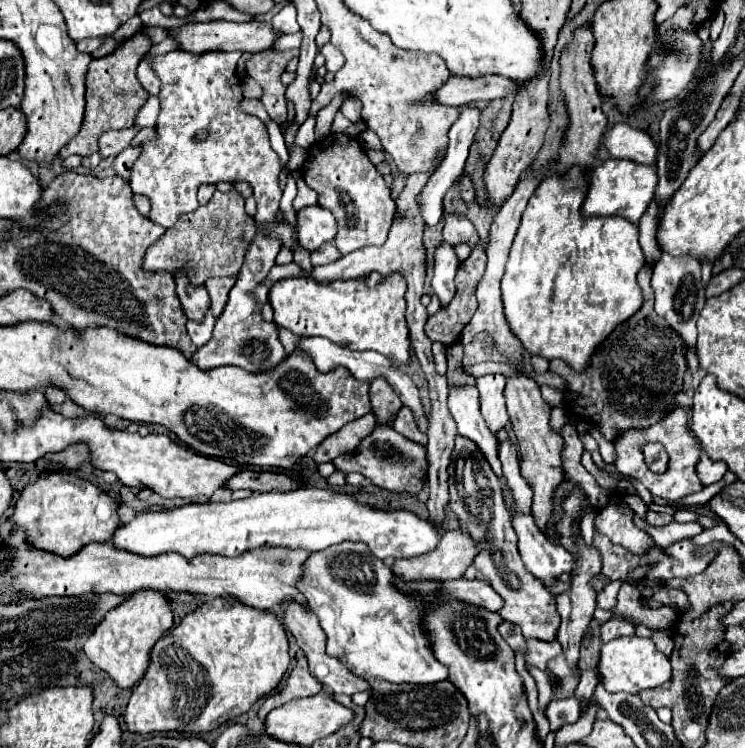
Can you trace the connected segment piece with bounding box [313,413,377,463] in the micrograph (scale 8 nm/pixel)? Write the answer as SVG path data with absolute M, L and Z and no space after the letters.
M367 413L352 422L344 425L337 433L329 435L315 451L313 457L317 457L317 463L333 461L337 455L353 453L361 439L377 425L377 419Z

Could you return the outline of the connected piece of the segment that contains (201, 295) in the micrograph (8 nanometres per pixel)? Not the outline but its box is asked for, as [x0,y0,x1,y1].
[175,271,209,319]

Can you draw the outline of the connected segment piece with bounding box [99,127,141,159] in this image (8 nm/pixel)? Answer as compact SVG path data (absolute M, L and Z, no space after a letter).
M129 127L123 131L109 131L107 135L101 137L99 141L99 153L103 159L107 157L115 157L119 155L123 149L127 149L131 145L131 141L135 139L135 135L141 131L141 127Z

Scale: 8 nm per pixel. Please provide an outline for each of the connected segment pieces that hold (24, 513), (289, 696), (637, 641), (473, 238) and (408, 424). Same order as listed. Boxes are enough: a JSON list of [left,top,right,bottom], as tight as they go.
[[11,471,119,557],[259,657,321,721],[599,635,671,693],[443,215,479,249],[393,405,427,445]]

